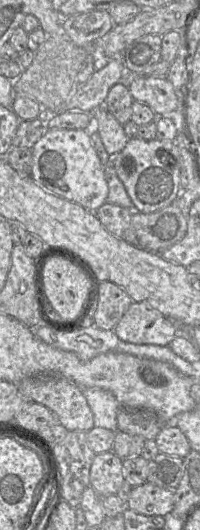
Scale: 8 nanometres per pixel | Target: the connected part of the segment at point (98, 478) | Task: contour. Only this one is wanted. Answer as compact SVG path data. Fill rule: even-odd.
M112 450L96 454L89 480L100 496L116 495L124 483L123 460Z

